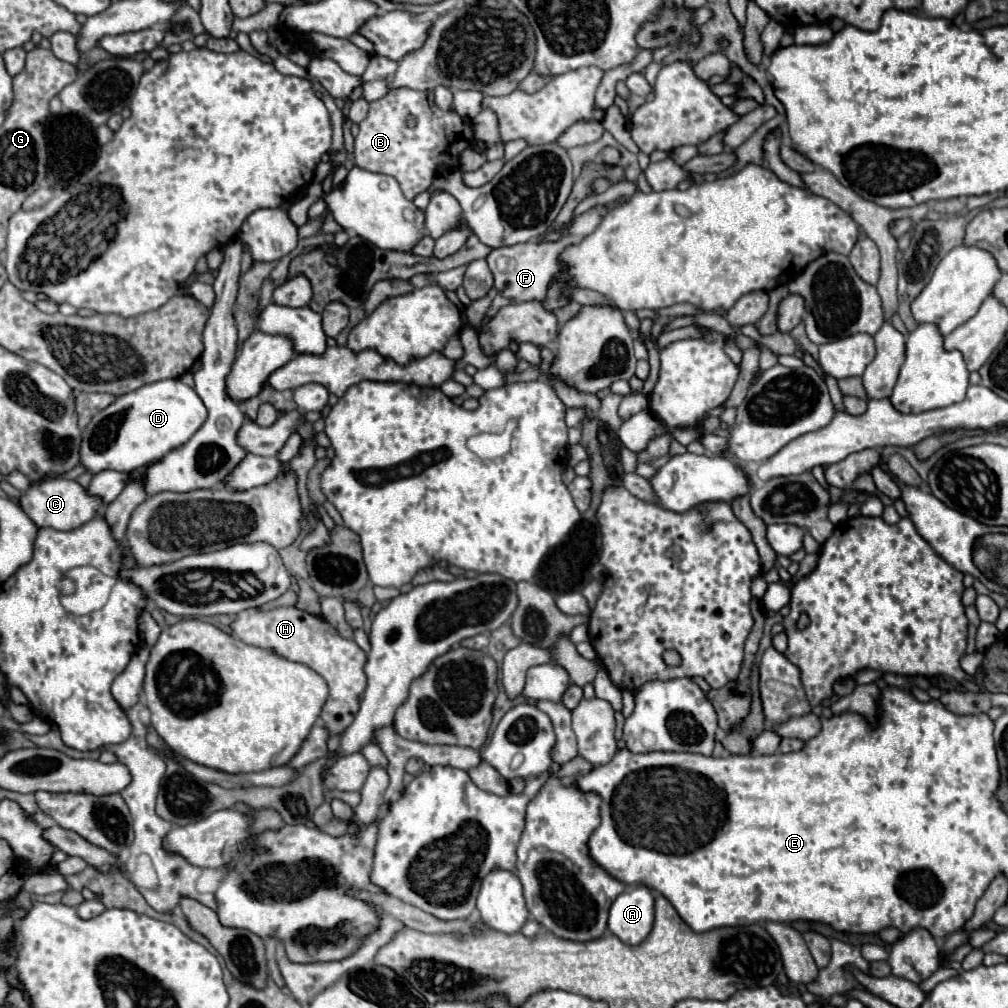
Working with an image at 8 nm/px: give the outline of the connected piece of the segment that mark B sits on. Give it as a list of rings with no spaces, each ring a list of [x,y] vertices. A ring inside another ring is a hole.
[[[395,88],[381,100],[375,100],[369,104],[367,118],[359,124],[359,134],[355,136],[355,148],[353,148],[353,164],[359,168],[365,168],[369,172],[389,174],[393,176],[405,198],[413,200],[417,194],[429,188],[431,180],[441,174],[443,170],[453,170],[459,166],[459,154],[473,144],[473,128],[469,120],[461,120],[457,112],[445,112],[439,110],[433,104],[433,92],[417,92],[411,88]],[[407,116],[417,116],[417,124],[413,128],[407,126]]]

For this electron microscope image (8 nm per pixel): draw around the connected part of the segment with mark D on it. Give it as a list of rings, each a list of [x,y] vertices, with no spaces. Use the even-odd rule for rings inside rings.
[[[177,378],[147,384],[119,396],[111,406],[93,416],[83,430],[81,464],[97,474],[101,470],[133,472],[161,460],[171,450],[183,446],[207,420],[207,408],[199,394]]]

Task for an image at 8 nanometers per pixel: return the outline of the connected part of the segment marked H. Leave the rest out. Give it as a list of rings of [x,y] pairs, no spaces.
[[[279,606],[273,610],[261,610],[261,608],[249,608],[239,614],[235,614],[231,622],[233,636],[259,648],[271,648],[279,656],[285,656],[287,660],[307,664],[317,674],[321,674],[329,686],[329,698],[323,706],[321,720],[331,730],[331,734],[341,734],[355,718],[359,710],[359,698],[365,692],[367,680],[365,680],[365,652],[355,644],[355,640],[343,638],[335,626],[331,626],[321,616],[313,616],[305,610],[299,610],[297,606]]]

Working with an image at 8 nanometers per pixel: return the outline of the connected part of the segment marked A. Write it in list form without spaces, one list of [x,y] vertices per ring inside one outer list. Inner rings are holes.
[[[633,886],[613,900],[607,928],[621,942],[639,944],[653,928],[653,918],[653,892],[647,886]]]

